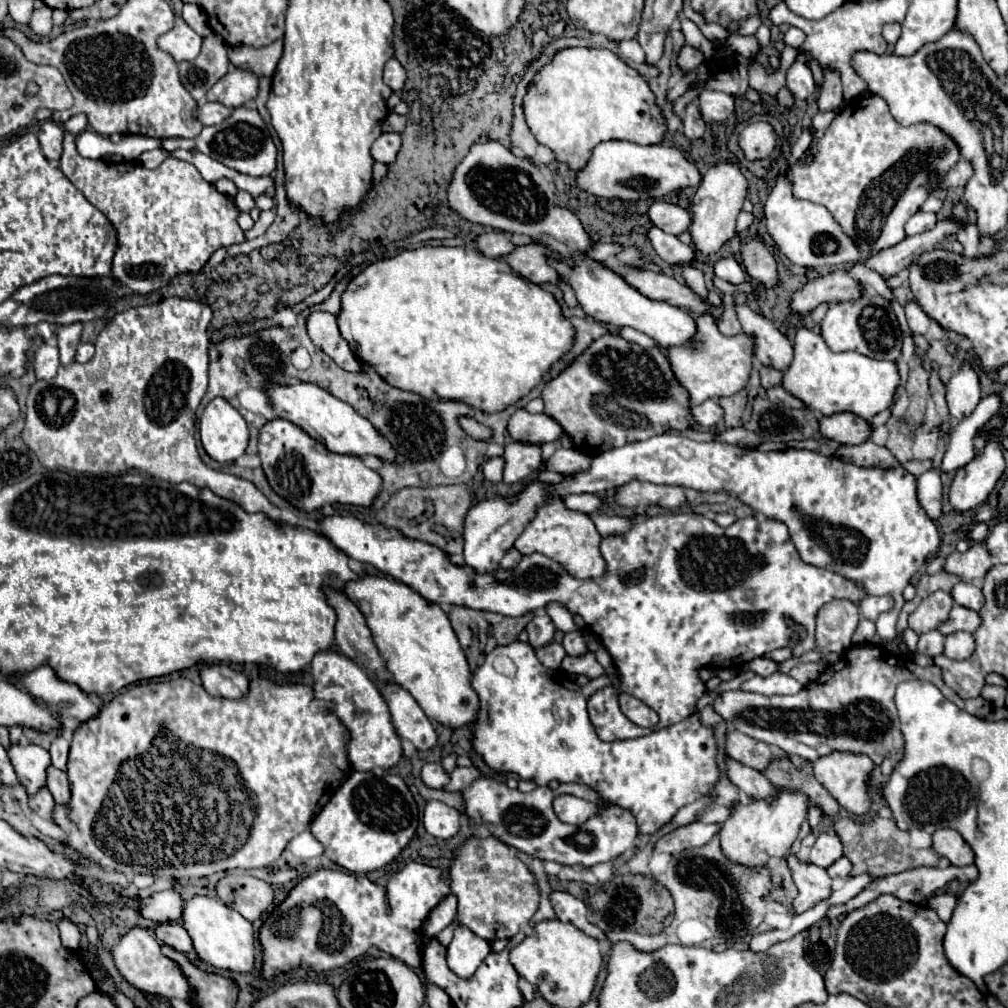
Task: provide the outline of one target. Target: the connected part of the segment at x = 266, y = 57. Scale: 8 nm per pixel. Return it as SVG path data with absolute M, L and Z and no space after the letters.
M282 39L260 49L246 47L246 45L228 47L230 63L238 69L252 71L256 77L272 77L280 57L282 57Z

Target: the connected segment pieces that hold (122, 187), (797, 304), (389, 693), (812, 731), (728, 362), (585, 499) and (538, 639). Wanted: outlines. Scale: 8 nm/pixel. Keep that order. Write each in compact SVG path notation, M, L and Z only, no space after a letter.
M66 133L60 169L74 183L74 187L112 221L116 229L112 277L136 295L148 295L160 289L178 273L200 271L218 247L244 241L244 233L236 223L238 211L234 207L234 201L220 193L212 183L204 181L198 169L188 161L170 157L156 169L146 169L140 163L118 163L114 167L112 163L106 163L102 159L94 161L82 157L76 151L76 137Z
M846 271L828 273L812 283L806 283L802 291L794 293L792 309L796 313L810 313L816 305L824 301L854 301L860 297L858 283Z
M392 683L392 687L380 687L380 691L388 703L392 725L402 739L408 739L422 751L436 745L436 731L432 723L404 687Z
M868 643L848 649L840 661L826 667L826 671L796 695L760 695L750 691L726 691L714 699L714 711L730 721L740 733L776 745L788 755L816 761L834 749L866 753L874 763L882 763L884 757L902 759L904 735L900 731L898 713L894 707L894 691L898 683L918 679L936 685L942 695L958 705L962 711L984 717L984 699L960 699L942 679L942 671L936 665L918 667L910 657L898 657L888 653L880 645Z
M698 315L696 317L696 347L668 347L668 361L672 367L672 373L676 375L678 383L688 391L690 397L690 405L702 403L706 399L714 399L714 397L728 397L738 393L740 389L744 389L750 369L752 369L752 337L740 333L736 337L724 337L714 319L710 315Z
M568 495L564 499L564 505L570 509L570 511L580 511L580 513L592 513L598 509L600 505L600 499L594 497L594 495Z
M534 619L534 621L530 621L530 623L526 625L526 631L528 631L528 641L530 641L530 645L532 645L534 649L538 649L538 647L548 645L548 643L552 641L556 627L554 627L554 623L552 623L550 619L548 619L548 623L546 623L546 619L544 619L542 625L538 625L536 619Z

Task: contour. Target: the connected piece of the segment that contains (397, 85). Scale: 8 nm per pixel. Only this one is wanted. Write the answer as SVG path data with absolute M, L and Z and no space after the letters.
M392 57L386 67L384 67L384 81L388 87L392 87L392 91L402 91L406 75L404 75L404 67L400 67L400 61L396 57Z

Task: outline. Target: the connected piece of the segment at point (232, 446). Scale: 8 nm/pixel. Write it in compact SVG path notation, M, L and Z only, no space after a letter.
M222 397L206 405L198 429L204 451L218 463L238 459L248 445L248 425L244 417Z

